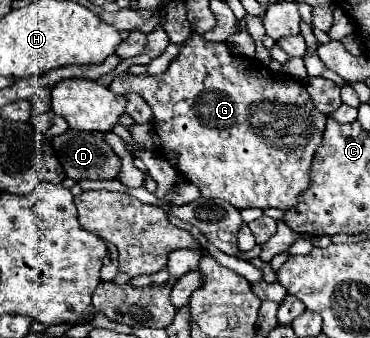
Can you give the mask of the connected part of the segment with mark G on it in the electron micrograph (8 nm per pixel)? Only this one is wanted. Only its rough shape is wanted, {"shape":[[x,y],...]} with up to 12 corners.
{"shape":[[197,32],[119,74],[203,198],[289,210],[327,114]]}

